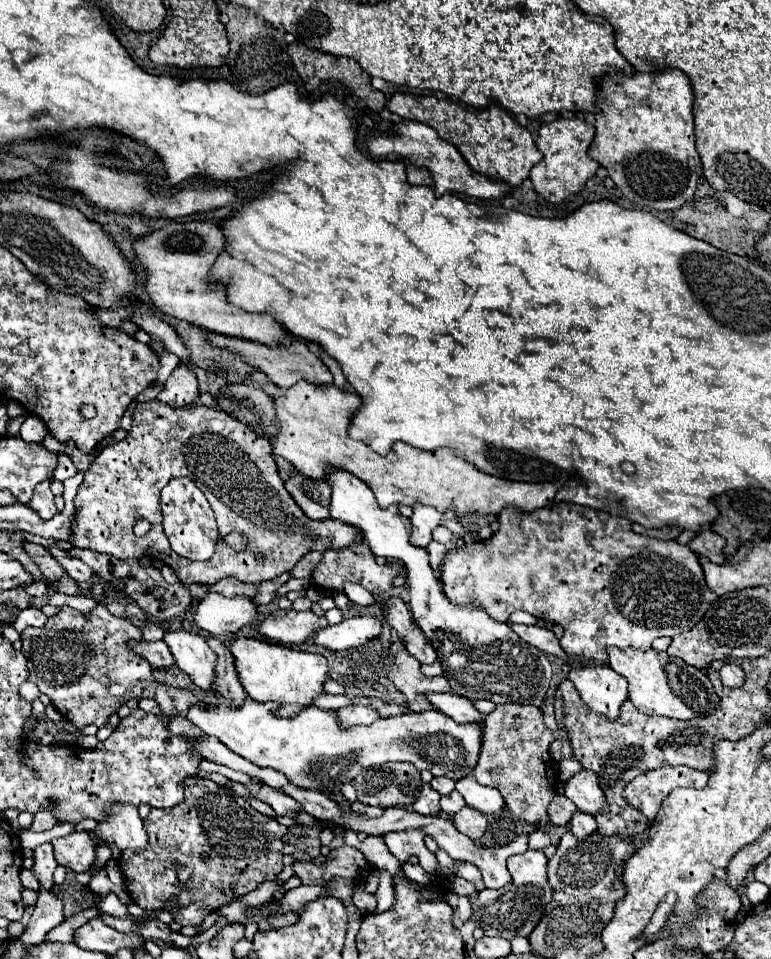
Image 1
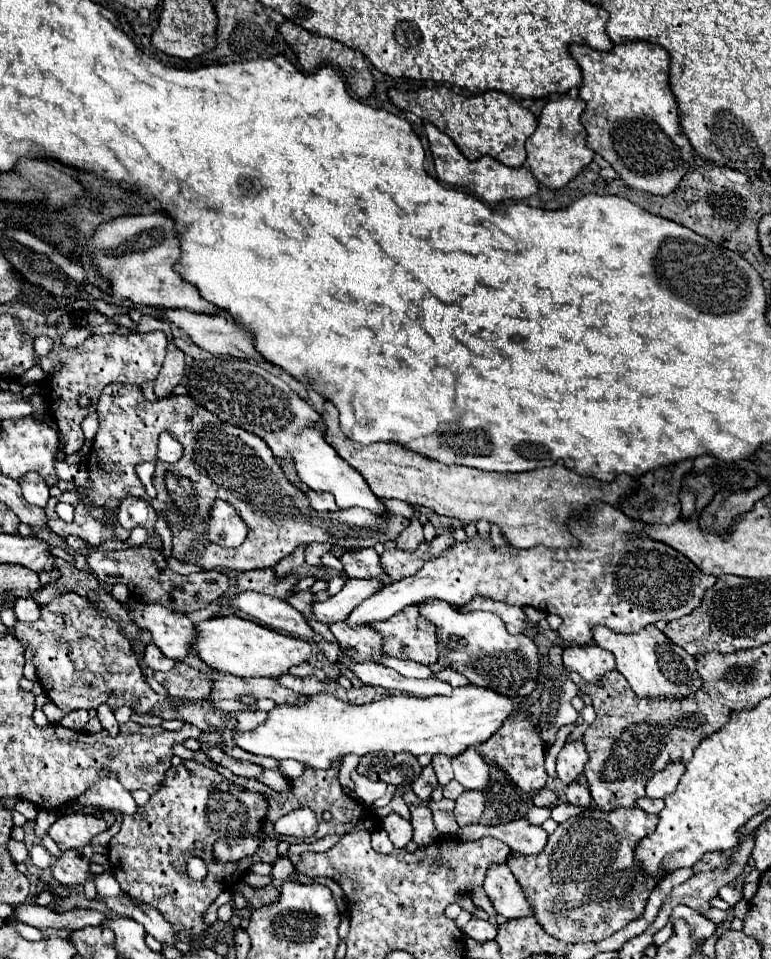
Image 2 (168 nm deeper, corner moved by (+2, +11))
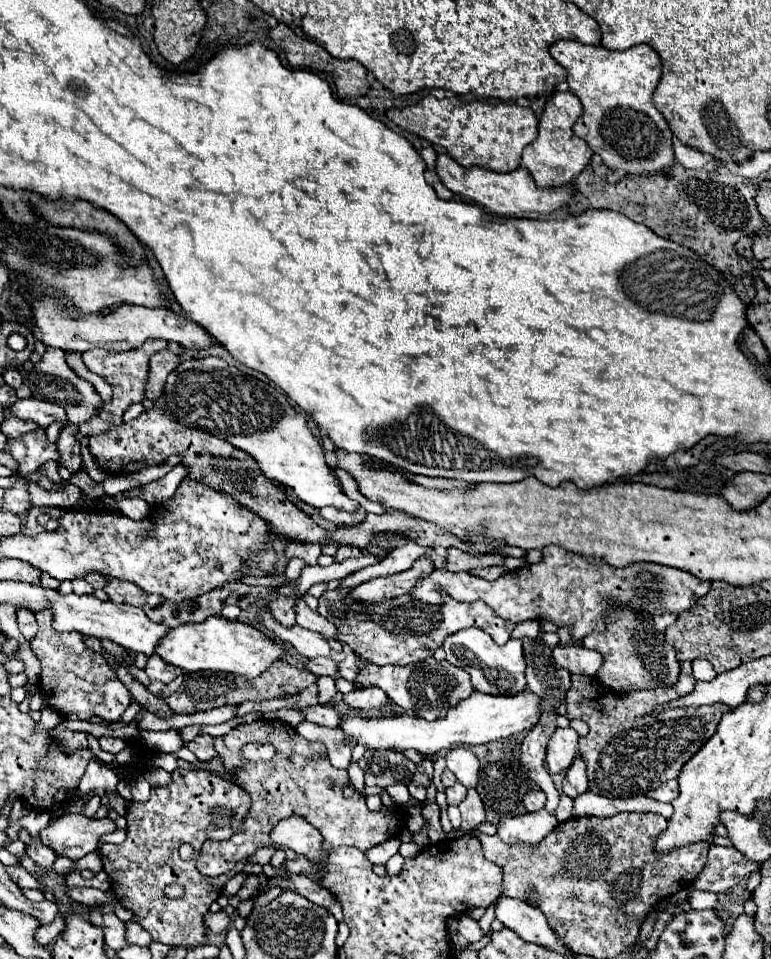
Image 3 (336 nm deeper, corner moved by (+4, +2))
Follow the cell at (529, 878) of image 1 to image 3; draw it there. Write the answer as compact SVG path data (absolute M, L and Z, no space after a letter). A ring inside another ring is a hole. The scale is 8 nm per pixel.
M538 810L532 814L522 814L516 818L508 818L500 824L498 836L506 844L528 844L538 846L546 834L550 834L558 826L558 820L550 816L546 810Z

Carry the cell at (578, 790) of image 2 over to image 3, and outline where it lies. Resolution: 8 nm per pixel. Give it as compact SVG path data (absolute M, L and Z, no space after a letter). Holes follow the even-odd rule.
M576 758L576 762L570 766L570 770L566 770L566 776L562 780L564 786L564 794L570 796L572 800L576 800L578 796L582 796L584 792L588 792L588 778L586 778L586 766L582 758Z

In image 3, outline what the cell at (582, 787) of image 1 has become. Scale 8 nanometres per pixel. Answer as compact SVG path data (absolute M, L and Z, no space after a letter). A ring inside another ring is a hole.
M558 728L548 740L546 766L552 776L562 774L578 756L578 732L572 728Z

